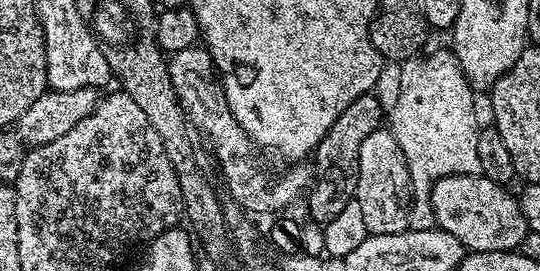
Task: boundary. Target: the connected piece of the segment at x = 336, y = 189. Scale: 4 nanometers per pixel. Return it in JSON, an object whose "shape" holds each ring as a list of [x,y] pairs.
{"shape":[[[371,93],[356,97],[336,121],[332,121],[332,129],[324,133],[318,142],[318,148],[312,152],[312,182],[308,188],[310,199],[309,218],[313,222],[328,224],[343,212],[344,207],[354,199],[354,190],[360,169],[360,145],[368,133],[379,130],[384,123],[384,107],[377,99],[377,94]]]}

